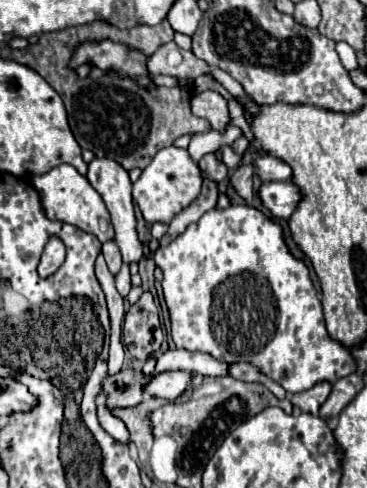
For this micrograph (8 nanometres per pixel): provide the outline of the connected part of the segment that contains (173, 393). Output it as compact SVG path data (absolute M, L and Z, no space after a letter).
M164 371L150 377L150 381L144 385L144 391L152 397L162 397L166 401L178 399L190 385L190 373L180 371Z

